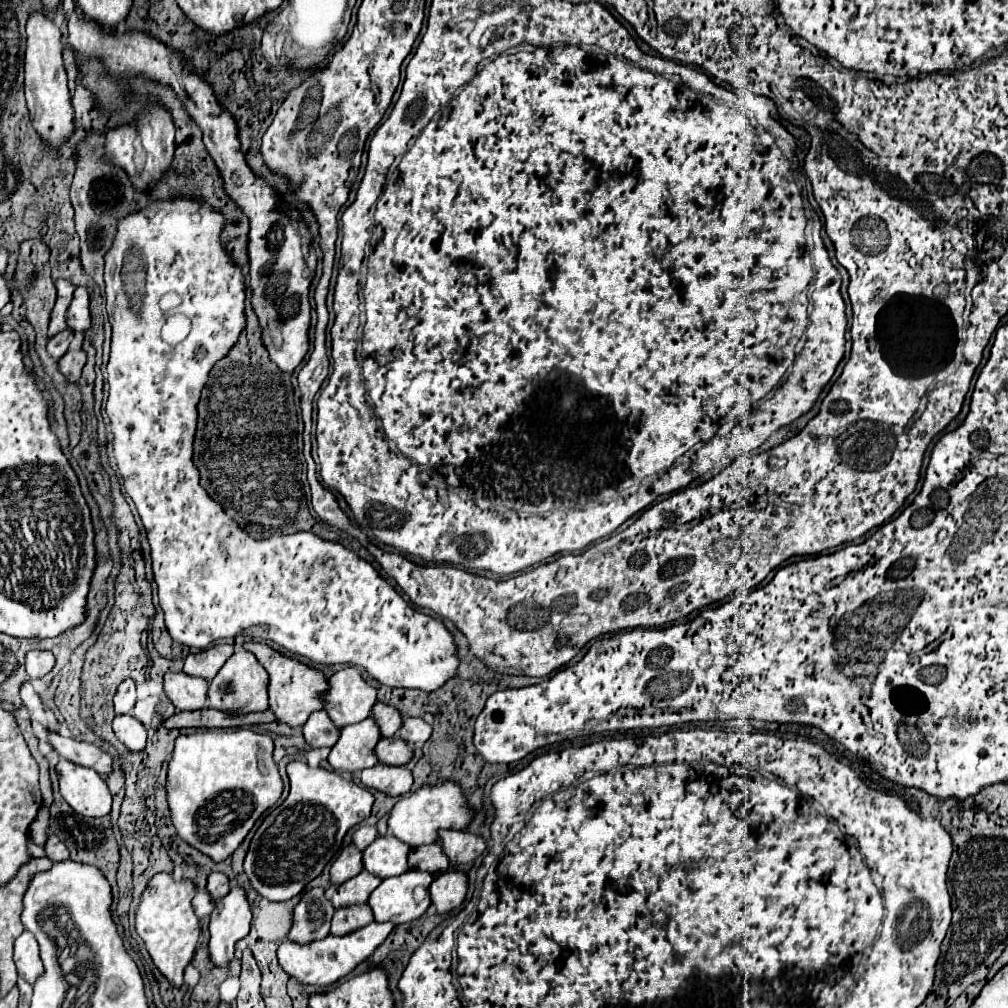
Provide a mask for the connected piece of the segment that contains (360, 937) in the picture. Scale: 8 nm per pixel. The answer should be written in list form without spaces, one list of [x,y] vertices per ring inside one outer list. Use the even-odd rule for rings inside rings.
[[[373,921],[361,929],[355,929],[355,933],[347,933],[341,937],[327,935],[325,939],[317,939],[317,941],[303,943],[303,945],[283,939],[283,943],[279,945],[277,957],[279,957],[281,967],[297,981],[307,983],[307,985],[315,985],[315,987],[327,987],[327,985],[339,981],[341,977],[345,977],[355,965],[365,961],[387,939],[391,929],[393,929],[393,923]]]

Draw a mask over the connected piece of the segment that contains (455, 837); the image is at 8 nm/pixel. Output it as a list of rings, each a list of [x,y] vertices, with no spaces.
[[[443,831],[439,833],[441,837],[441,845],[449,857],[449,861],[455,863],[469,863],[475,861],[485,849],[487,843],[483,841],[483,837],[469,833],[469,831]]]

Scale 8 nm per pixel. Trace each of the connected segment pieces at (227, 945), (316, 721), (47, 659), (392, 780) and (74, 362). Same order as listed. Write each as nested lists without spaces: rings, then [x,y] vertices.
[[[235,885],[223,899],[215,903],[211,913],[209,951],[215,965],[227,965],[233,959],[233,947],[249,933],[249,921],[251,907],[247,895],[239,885]]]
[[[315,711],[303,725],[303,735],[311,747],[333,747],[339,741],[339,727],[325,711]]]
[[[31,651],[27,653],[25,667],[31,679],[45,677],[55,667],[55,655],[51,651]]]
[[[379,763],[371,769],[361,771],[361,783],[369,789],[373,787],[387,795],[405,795],[413,785],[413,777],[407,767],[391,767]]]
[[[83,349],[79,351],[67,351],[61,359],[59,359],[59,371],[71,381],[75,383],[81,377],[81,369],[87,361],[87,353]]]

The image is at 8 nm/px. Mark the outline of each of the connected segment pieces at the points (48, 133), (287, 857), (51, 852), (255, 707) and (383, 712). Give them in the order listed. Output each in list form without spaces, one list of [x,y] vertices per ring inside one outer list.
[[[31,11],[27,19],[27,51],[25,51],[25,97],[31,111],[31,123],[35,131],[49,145],[59,145],[73,135],[73,105],[67,89],[67,75],[63,67],[61,29],[55,19]]]
[[[291,761],[287,775],[291,781],[289,797],[263,819],[245,857],[245,873],[253,889],[269,901],[287,901],[299,895],[337,855],[345,833],[367,819],[373,807],[373,795],[365,787],[341,779],[335,771]]]
[[[49,835],[47,843],[45,843],[45,851],[47,851],[47,857],[57,863],[57,861],[67,861],[69,859],[69,849],[65,847],[63,841],[59,841],[59,837],[53,837]]]
[[[239,649],[235,651],[227,663],[223,665],[221,673],[209,683],[209,705],[219,711],[227,713],[253,713],[253,711],[267,711],[269,709],[269,675],[265,667],[255,659],[253,653]]]
[[[377,703],[373,707],[373,719],[379,721],[383,737],[393,737],[403,725],[403,717],[401,717],[399,709],[395,709],[393,705],[387,705],[387,703]]]

